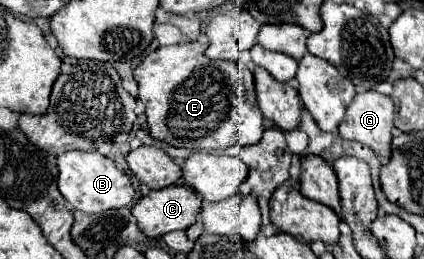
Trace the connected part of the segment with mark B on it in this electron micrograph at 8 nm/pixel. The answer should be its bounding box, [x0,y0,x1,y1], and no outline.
[57,150,135,214]

